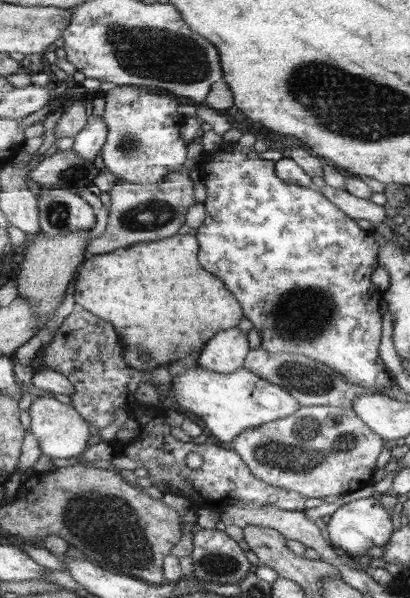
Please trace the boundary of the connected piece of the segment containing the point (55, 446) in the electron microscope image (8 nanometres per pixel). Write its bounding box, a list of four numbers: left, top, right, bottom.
[28,395,91,463]

